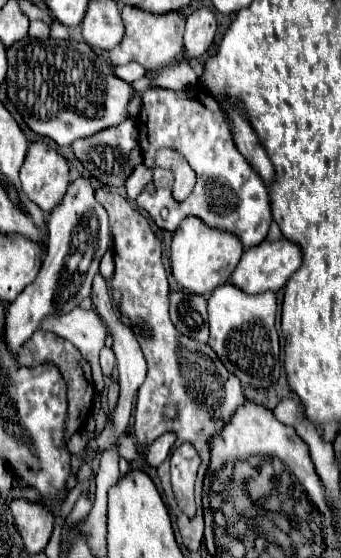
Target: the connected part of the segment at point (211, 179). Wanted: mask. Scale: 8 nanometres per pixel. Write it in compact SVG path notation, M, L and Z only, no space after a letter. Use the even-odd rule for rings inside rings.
M191 86L179 92L151 88L143 92L143 108L137 124L143 124L139 130L139 146L143 152L143 164L147 168L153 166L155 150L169 146L187 158L197 176L193 192L183 202L177 202L171 196L173 174L163 168L153 168L155 192L141 192L137 196L137 206L143 208L161 230L175 232L183 218L195 216L207 226L235 234L243 248L253 248L267 238L271 224L269 190L261 176L251 168L249 162L245 162L245 156L237 150L233 136L229 134L229 126L225 126L221 108L217 106L215 98L205 92L205 88ZM161 208L169 208L169 218L161 218Z

